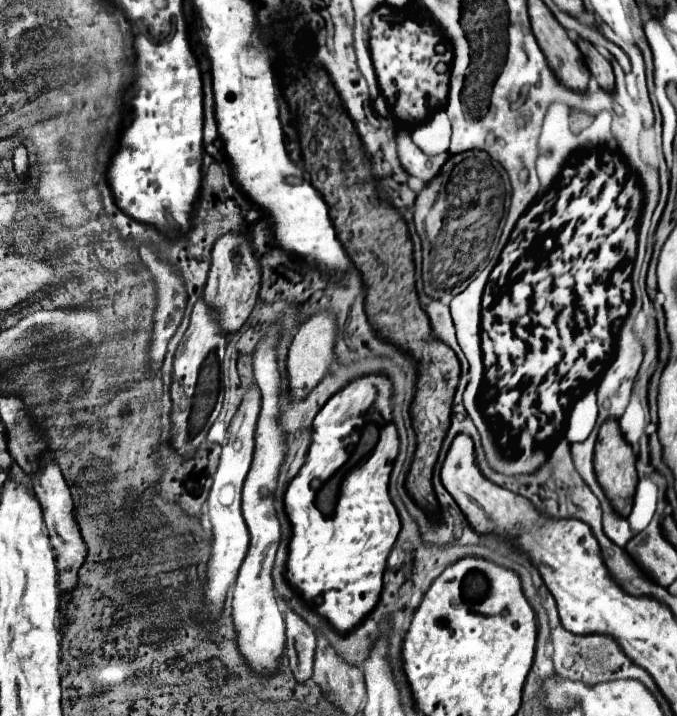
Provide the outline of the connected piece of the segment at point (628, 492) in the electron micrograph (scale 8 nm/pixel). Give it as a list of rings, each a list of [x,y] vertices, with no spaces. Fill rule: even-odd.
[[[606,421],[600,427],[598,441],[596,441],[596,453],[594,453],[594,471],[596,471],[596,479],[598,479],[600,487],[604,489],[606,497],[610,499],[612,507],[616,509],[616,513],[620,517],[626,519],[632,511],[634,493],[636,493],[636,485],[638,485],[636,455],[634,455],[632,447],[626,443],[626,439],[622,437],[618,423],[614,423],[614,421]]]

